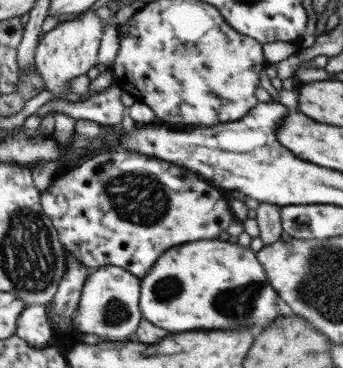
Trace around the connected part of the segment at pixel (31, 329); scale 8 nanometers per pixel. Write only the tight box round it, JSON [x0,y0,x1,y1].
[16,305,54,348]

